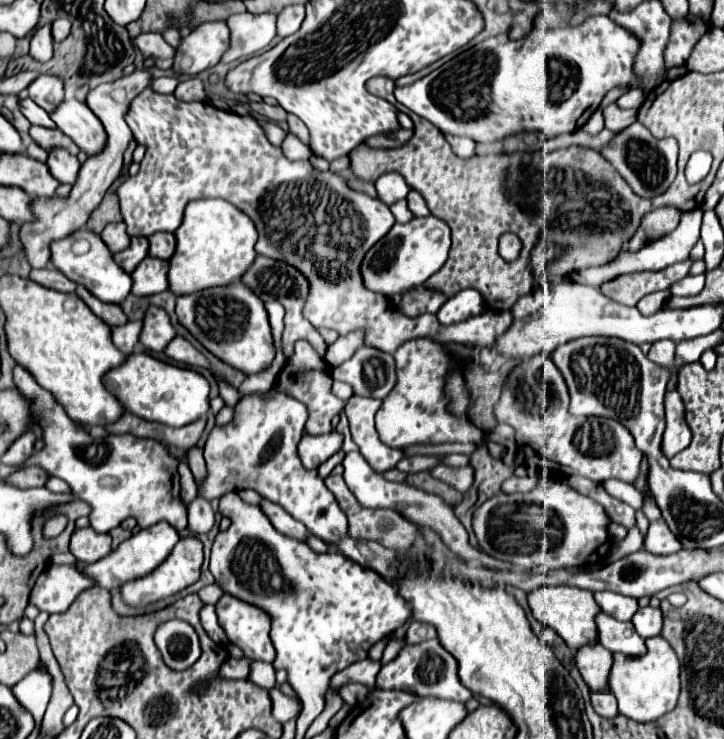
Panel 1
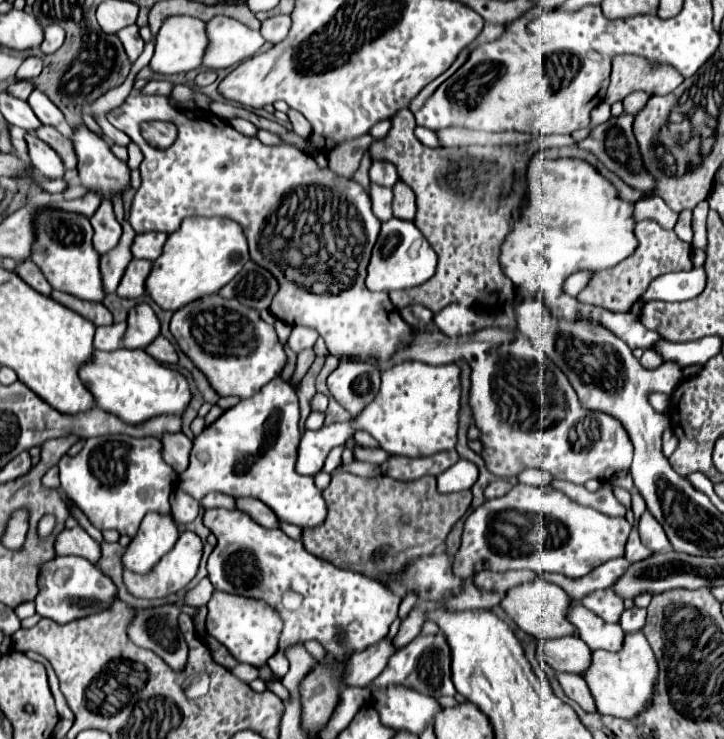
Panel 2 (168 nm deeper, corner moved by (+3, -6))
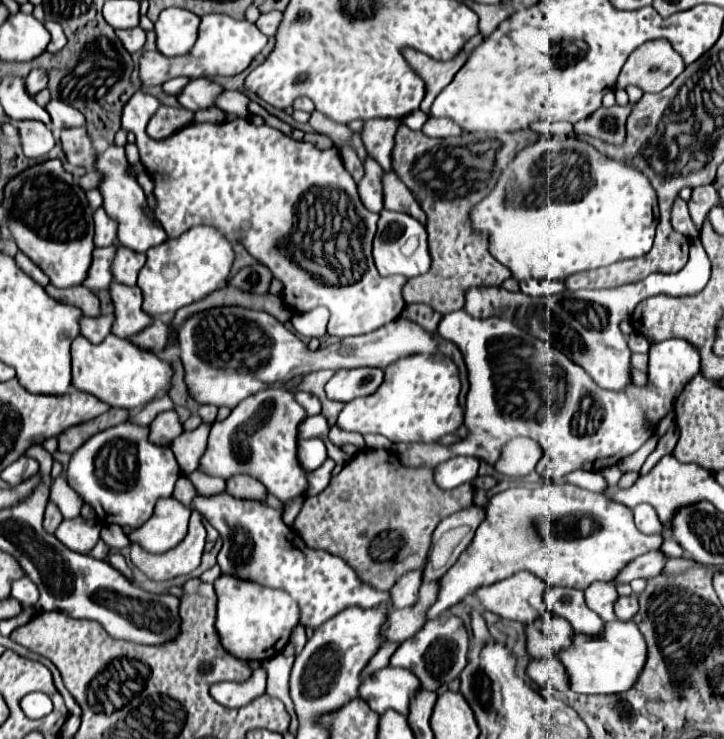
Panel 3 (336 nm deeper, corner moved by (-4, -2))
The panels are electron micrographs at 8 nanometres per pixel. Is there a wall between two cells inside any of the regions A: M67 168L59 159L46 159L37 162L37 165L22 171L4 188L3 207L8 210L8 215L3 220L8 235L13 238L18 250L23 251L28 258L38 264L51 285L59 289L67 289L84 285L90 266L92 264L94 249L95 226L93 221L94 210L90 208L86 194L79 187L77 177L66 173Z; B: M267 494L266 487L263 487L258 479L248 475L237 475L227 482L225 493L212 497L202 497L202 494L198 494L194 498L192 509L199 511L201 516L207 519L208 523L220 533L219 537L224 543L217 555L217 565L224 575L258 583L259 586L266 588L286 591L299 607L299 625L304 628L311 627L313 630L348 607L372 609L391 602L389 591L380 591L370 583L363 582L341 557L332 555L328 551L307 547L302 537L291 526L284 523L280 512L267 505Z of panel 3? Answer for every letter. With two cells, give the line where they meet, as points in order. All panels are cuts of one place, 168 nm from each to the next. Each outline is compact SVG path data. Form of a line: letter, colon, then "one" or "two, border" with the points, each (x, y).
A: one
B: two, border (225, 492), (236, 498), (258, 500), (266, 504)

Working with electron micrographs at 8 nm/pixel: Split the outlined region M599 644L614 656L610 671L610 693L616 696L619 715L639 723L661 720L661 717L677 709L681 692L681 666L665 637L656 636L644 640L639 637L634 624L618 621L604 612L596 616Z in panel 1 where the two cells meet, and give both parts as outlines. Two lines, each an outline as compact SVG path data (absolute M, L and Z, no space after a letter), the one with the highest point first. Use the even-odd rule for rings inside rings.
M604 612L596 616L599 644L612 654L621 653L629 657L646 655L646 641L639 637L634 624L618 621Z
M665 637L646 639L647 652L641 657L629 657L615 653L610 671L610 693L616 696L619 715L639 723L661 720L661 717L677 709L681 692L681 666Z

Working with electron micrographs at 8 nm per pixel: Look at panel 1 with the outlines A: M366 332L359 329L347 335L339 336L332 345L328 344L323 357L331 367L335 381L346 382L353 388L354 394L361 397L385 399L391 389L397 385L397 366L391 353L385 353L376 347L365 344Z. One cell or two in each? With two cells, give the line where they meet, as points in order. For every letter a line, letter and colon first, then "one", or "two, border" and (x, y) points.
A: two, border (364, 344), (345, 360), (331, 368)

